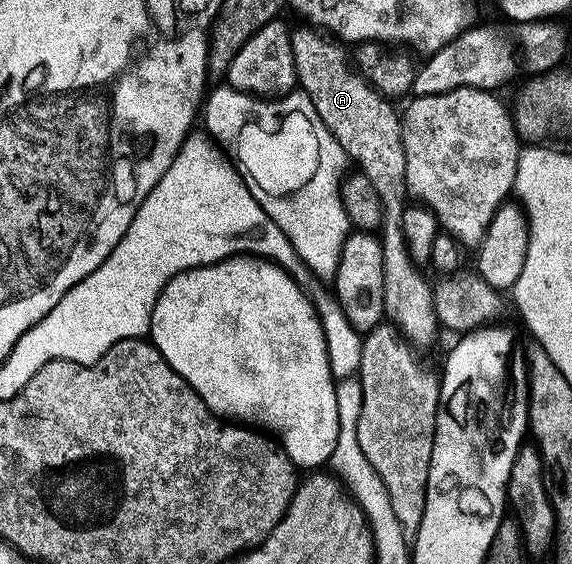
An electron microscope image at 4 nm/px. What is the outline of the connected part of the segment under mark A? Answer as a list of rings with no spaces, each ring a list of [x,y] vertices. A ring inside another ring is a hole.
[[[300,25],[291,32],[294,49],[294,65],[299,90],[305,91],[318,109],[318,117],[334,133],[338,145],[353,164],[357,163],[359,174],[368,178],[378,193],[378,201],[384,206],[384,220],[378,228],[382,245],[382,289],[384,290],[384,313],[393,327],[417,348],[428,347],[436,339],[438,320],[436,306],[432,301],[433,286],[424,280],[421,268],[410,257],[406,237],[402,235],[402,213],[410,196],[406,185],[406,153],[402,145],[401,116],[393,104],[379,91],[371,87],[364,76],[356,70],[353,60],[346,52],[345,44],[333,36],[311,26]]]

